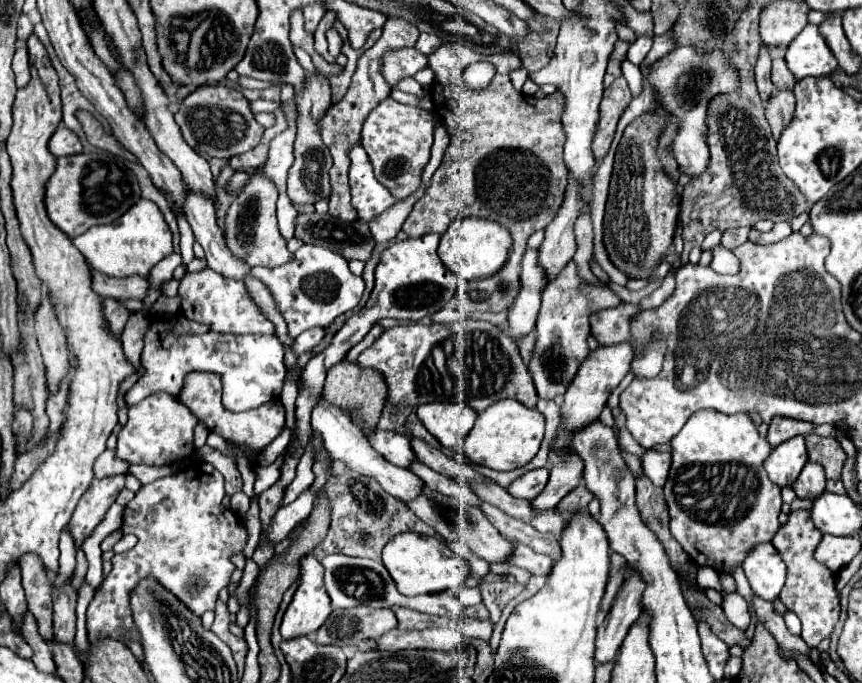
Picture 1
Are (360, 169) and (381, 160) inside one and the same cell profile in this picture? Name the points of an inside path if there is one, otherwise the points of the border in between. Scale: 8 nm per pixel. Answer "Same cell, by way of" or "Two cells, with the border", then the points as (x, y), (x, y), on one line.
Two cells, with the border (359, 144), (367, 153), (376, 179), (390, 191), (397, 199), (397, 202)

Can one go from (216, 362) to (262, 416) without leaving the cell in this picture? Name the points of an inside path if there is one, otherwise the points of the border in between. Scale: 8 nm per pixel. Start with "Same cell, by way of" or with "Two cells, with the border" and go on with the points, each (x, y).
Two cells, with the border (178, 398), (182, 392), (185, 378), (190, 373), (202, 372), (215, 373), (220, 376), (223, 387), (223, 404), (231, 412), (245, 412), (279, 400)

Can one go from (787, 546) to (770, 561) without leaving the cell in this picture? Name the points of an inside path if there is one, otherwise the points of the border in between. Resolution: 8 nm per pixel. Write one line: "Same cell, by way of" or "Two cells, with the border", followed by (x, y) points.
Two cells, with the border (772, 542), (772, 545), (778, 550), (780, 557), (782, 557), (782, 561), (786, 564), (787, 569), (786, 580), (780, 591), (779, 598)

